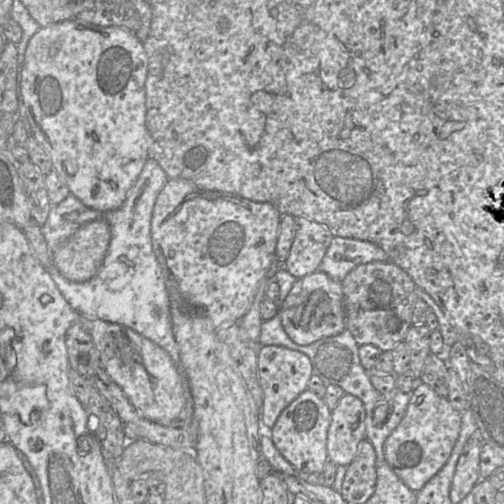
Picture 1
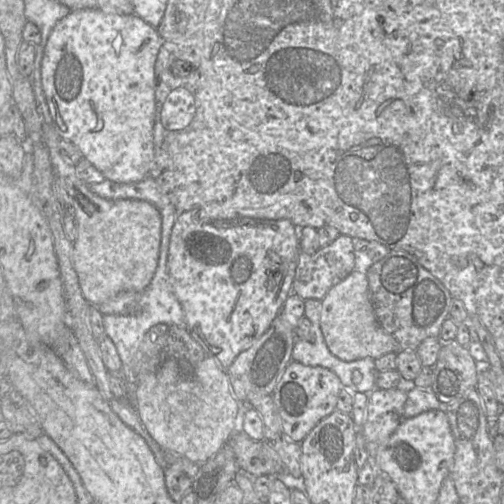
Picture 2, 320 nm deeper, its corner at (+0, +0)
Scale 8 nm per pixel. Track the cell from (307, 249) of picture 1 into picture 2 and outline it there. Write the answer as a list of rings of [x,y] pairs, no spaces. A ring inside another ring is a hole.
[[[340,234],[329,245],[319,248],[313,254],[300,252],[292,284],[292,293],[303,300],[316,299],[321,301],[333,286],[354,271],[354,265],[352,238],[345,234]]]

